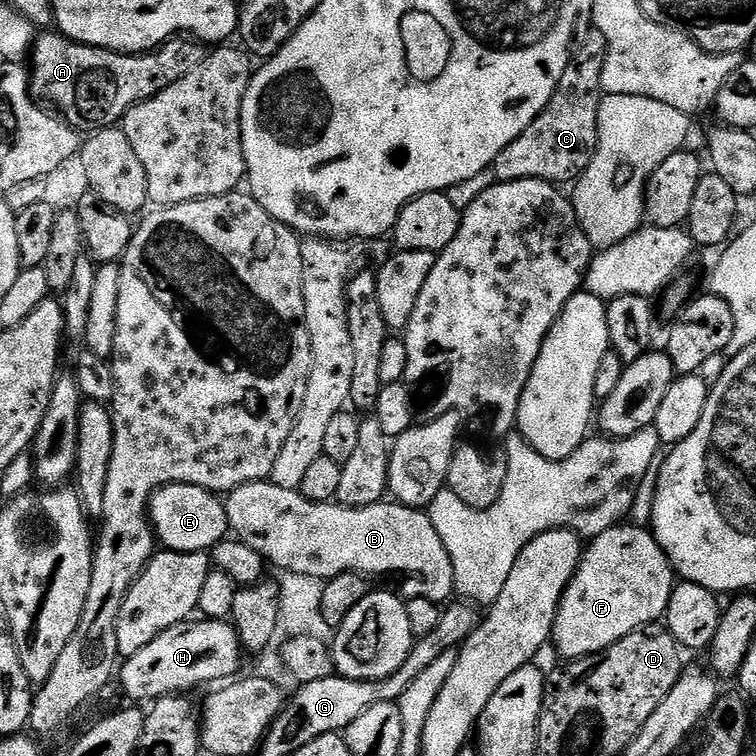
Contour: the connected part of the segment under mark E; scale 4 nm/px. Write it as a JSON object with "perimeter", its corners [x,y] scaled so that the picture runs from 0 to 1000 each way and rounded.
{"perimeter":[[[221,640],[218,646],[210,646],[201,655],[196,681],[208,716],[224,730],[275,730],[304,704],[296,661],[267,643]]]}

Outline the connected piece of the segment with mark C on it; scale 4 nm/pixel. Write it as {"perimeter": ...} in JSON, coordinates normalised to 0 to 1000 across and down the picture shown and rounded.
{"perimeter":[[[787,40],[779,41],[767,62],[755,70],[749,98],[743,98],[717,151],[712,151],[712,156],[706,156],[706,161],[696,167],[693,176],[680,188],[675,188],[675,193],[669,193],[664,204],[659,204],[653,218],[657,239],[724,238],[726,243],[747,246],[746,243],[755,245],[767,237],[767,231],[780,220],[791,193],[791,146],[796,131],[796,93],[802,87],[803,70],[804,62],[799,46]]]}

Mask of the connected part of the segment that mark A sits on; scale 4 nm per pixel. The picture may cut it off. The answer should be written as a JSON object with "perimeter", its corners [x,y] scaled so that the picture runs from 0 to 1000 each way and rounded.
{"perimeter":[[[58,40],[41,62],[40,120],[49,134],[67,140],[97,169],[120,177],[131,169],[157,165],[179,138],[208,127],[220,114],[230,114],[235,103],[246,103],[251,93],[267,87],[275,71],[276,65],[266,54],[247,45],[230,48],[194,71],[165,71],[102,58],[78,41]]]}

